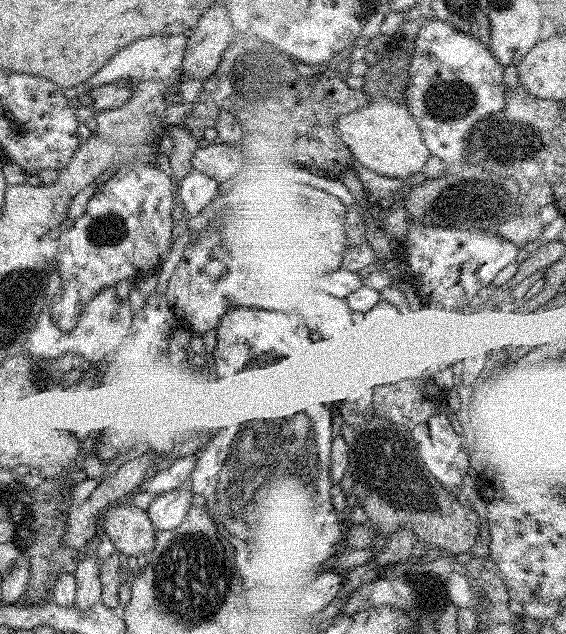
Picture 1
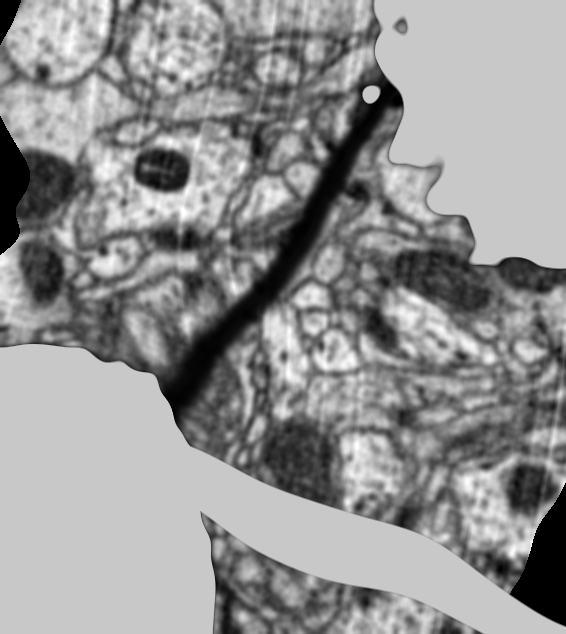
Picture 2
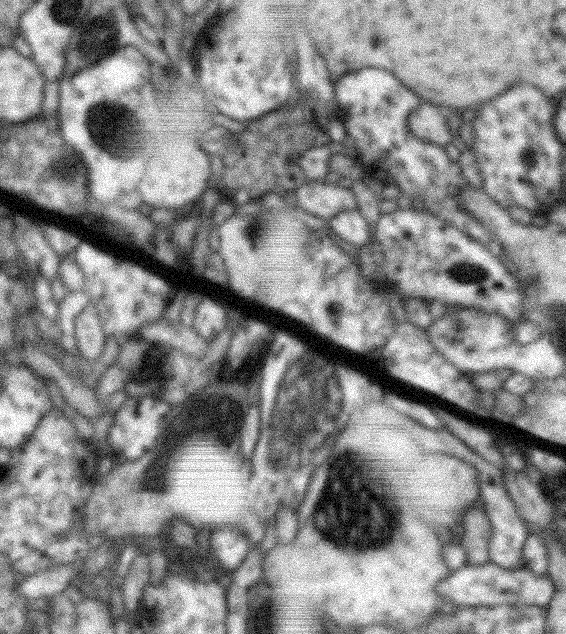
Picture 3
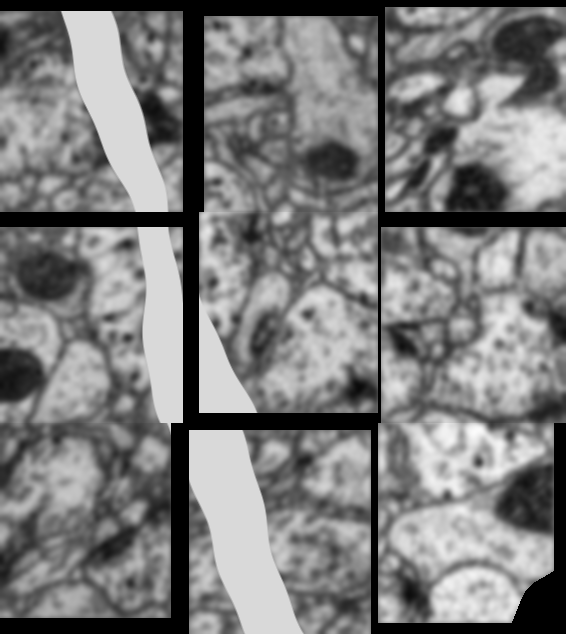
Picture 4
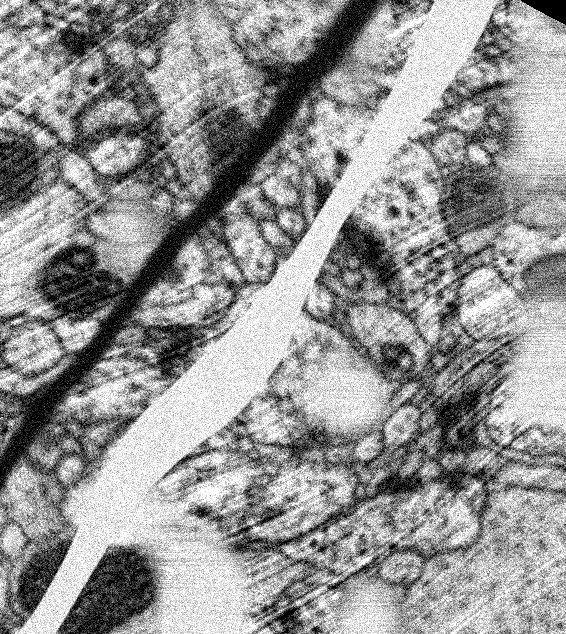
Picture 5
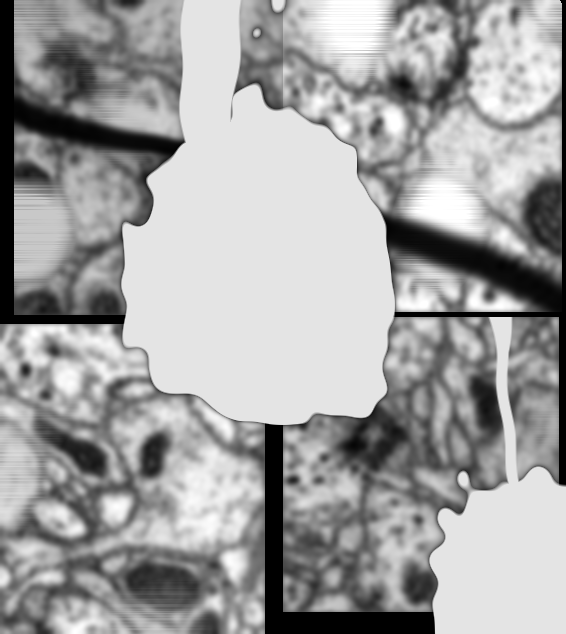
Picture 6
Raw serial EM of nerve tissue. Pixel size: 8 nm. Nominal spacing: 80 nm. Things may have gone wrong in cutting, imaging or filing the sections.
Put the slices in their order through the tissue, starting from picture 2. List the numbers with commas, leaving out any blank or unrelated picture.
2, 1, 3, 5, 4, 6

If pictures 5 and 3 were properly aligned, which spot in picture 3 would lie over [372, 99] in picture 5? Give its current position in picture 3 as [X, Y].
[71, 292]

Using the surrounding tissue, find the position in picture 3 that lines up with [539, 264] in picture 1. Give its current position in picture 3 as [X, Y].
[49, 269]

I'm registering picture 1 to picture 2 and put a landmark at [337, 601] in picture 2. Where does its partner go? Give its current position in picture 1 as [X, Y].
[480, 511]

